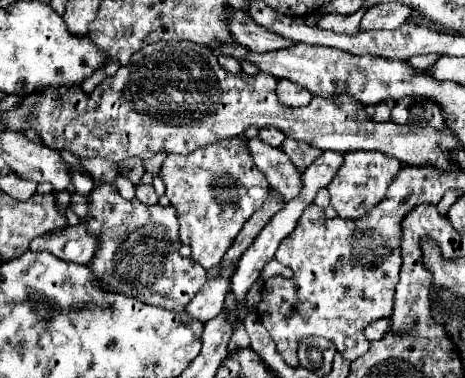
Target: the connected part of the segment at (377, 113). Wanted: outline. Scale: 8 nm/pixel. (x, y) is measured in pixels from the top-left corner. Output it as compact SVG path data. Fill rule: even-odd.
M382 100L374 106L366 106L366 112L370 114L370 118L374 118L376 122L386 122L390 120L390 112L394 108L394 100Z

